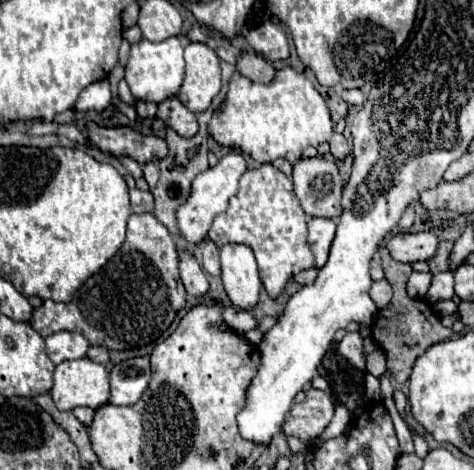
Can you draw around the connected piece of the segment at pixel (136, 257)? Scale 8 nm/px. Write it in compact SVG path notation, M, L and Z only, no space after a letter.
M133 214L127 224L127 240L119 248L119 252L101 268L101 272L93 274L83 288L79 288L69 304L45 300L41 308L33 312L31 326L45 338L59 330L73 330L87 338L89 344L101 344L109 350L131 350L147 344L155 344L173 324L177 312L185 306L185 288L179 276L179 252L175 240L169 230L153 216L153 214Z

